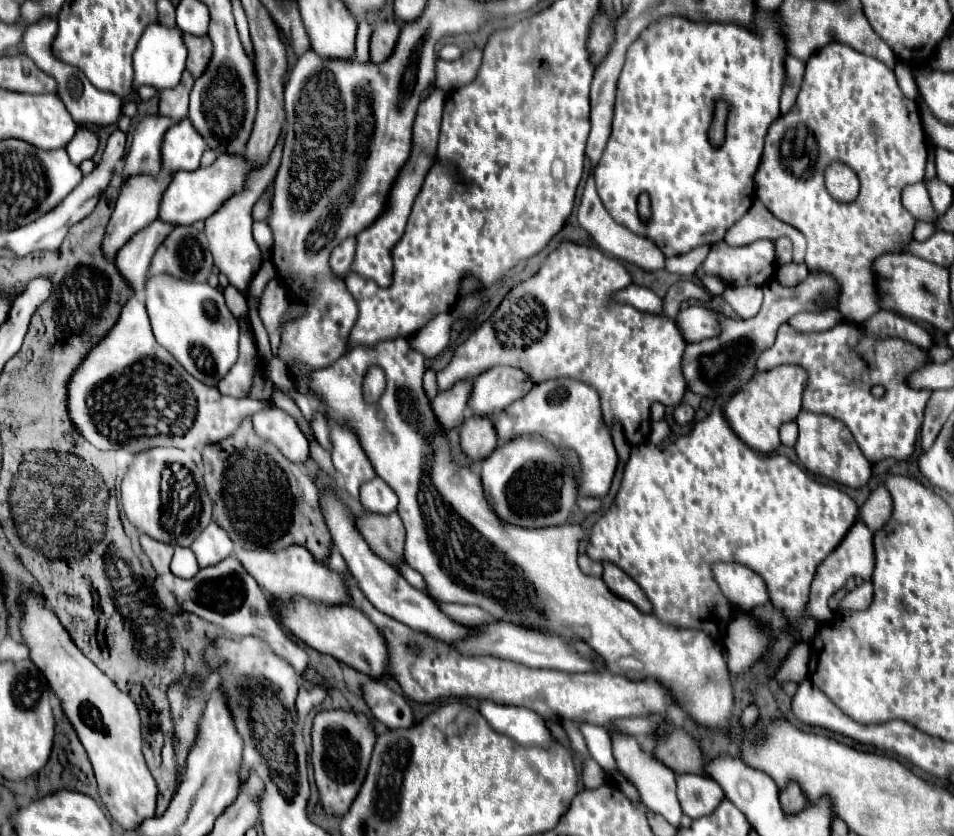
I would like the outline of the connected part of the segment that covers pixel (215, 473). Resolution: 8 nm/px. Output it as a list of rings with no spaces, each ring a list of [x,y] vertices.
[[[244,420],[242,426],[226,440],[204,446],[202,460],[204,460],[206,490],[214,502],[212,520],[220,524],[234,542],[246,542],[252,546],[300,544],[306,546],[318,560],[330,554],[330,532],[320,512],[320,496],[316,484],[294,462],[286,460],[274,444],[258,438],[252,430],[250,420]]]

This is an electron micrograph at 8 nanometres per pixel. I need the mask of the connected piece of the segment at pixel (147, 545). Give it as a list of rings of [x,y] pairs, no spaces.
[[[140,534],[140,544],[142,544],[144,552],[148,554],[148,558],[150,558],[150,562],[158,574],[170,572],[170,558],[174,552],[172,546],[156,542],[154,538],[148,538],[146,534]]]

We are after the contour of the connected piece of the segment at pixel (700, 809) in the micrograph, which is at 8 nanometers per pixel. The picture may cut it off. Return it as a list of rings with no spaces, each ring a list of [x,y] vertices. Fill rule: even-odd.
[[[698,774],[678,776],[678,800],[682,804],[684,814],[688,814],[692,820],[710,814],[710,810],[714,810],[722,798],[724,792],[710,778]]]

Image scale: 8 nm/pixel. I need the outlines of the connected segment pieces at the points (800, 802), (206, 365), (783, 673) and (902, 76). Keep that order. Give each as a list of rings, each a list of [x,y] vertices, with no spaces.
[[[790,784],[786,790],[780,792],[780,804],[786,814],[798,814],[800,810],[804,810],[808,806],[804,794],[800,792],[800,788],[796,784]]]
[[[156,274],[146,282],[144,300],[156,342],[194,378],[216,386],[238,360],[238,322],[228,310],[224,294],[208,282],[180,282],[172,274]]]
[[[796,642],[790,652],[786,654],[786,658],[782,660],[780,668],[776,670],[774,678],[778,684],[784,682],[796,682],[800,684],[806,678],[806,668],[808,668],[808,656],[810,656],[810,648],[806,642]]]
[[[896,64],[894,69],[898,84],[903,94],[912,100],[916,99],[918,94],[918,90],[915,84],[915,80],[913,77],[913,72],[911,68],[906,68],[906,65]]]

